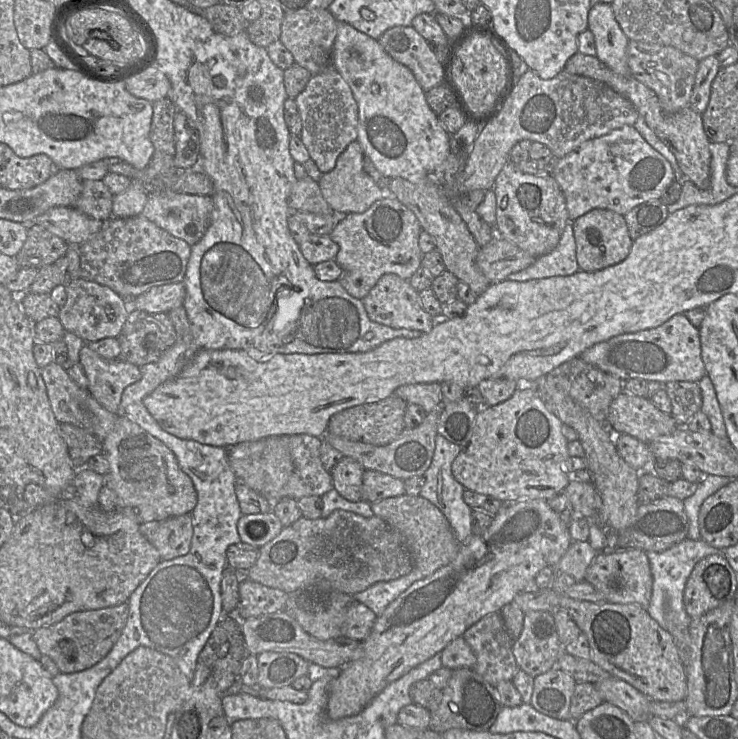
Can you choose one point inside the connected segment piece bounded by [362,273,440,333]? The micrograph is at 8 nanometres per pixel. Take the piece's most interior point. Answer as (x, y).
(393, 302)

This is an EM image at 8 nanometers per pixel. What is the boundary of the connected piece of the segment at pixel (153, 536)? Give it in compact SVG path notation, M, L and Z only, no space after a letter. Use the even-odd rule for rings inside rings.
M184 514L140 525L142 535L157 549L162 560L186 555L193 536L192 516Z

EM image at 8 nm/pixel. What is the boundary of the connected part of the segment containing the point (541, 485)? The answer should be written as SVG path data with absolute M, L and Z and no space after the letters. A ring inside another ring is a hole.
M518 384L509 399L494 406L483 406L478 410L471 435L452 462L453 477L465 489L492 496L504 504L519 500L550 500L561 493L572 479L572 474L568 474L564 468L564 462L569 457L569 441L563 435L562 424L546 407L533 384Z

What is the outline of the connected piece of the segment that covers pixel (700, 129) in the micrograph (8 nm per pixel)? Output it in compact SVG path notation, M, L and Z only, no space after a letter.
M580 52L574 54L565 64L564 71L569 74L584 76L602 82L618 94L627 98L643 116L648 126L669 147L675 155L681 172L700 190L708 190L711 185L711 151L710 140L702 122L702 114L690 106L677 112L667 113L663 110L655 92L633 76L622 76L613 72L596 56Z

